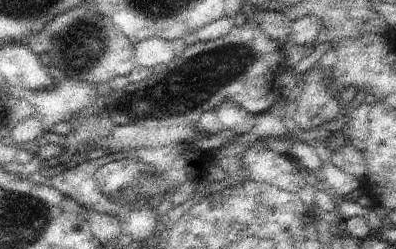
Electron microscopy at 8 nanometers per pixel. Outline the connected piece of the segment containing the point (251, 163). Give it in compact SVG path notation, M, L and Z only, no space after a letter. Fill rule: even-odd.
M264 140L248 148L243 156L246 168L250 169L250 179L267 182L278 188L298 193L306 184L305 178L296 168L297 162L287 155L281 155L267 147Z

